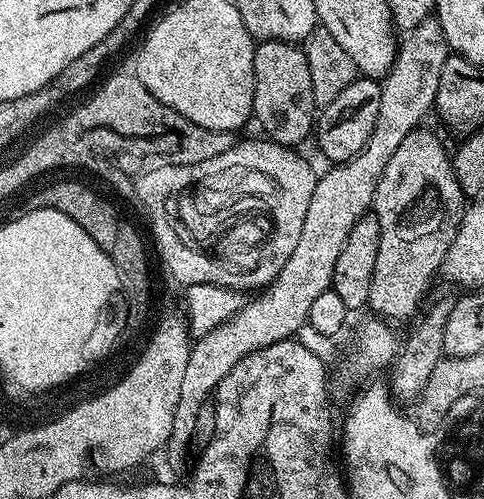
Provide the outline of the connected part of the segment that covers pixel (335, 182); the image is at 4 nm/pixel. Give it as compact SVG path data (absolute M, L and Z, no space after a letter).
M431 17L420 21L408 32L408 37L398 43L398 54L394 57L394 63L390 72L381 80L382 92L380 93L380 113L376 113L376 125L372 129L372 137L368 137L368 145L356 157L352 157L345 165L334 165L331 171L321 172L316 181L316 189L312 189L312 201L308 201L308 213L304 215L304 223L300 232L300 241L292 255L283 261L278 276L265 288L266 295L260 295L256 299L251 298L245 306L239 309L234 316L224 325L212 329L207 335L201 335L190 348L188 365L184 369L184 377L180 384L180 401L176 401L176 417L172 417L172 433L168 437L165 449L167 451L166 465L180 473L186 467L186 455L190 451L192 433L196 430L196 417L200 409L207 406L208 400L218 389L218 383L242 360L248 353L256 349L264 349L268 345L276 345L276 341L293 339L299 333L301 327L307 326L306 318L308 309L316 302L320 293L331 290L330 282L336 261L340 257L340 249L344 249L344 241L348 241L348 233L352 233L352 225L360 221L374 206L374 194L376 185L400 141L408 137L419 126L418 123L426 114L431 114L436 89L440 89L440 73L444 69L444 61L448 54L444 29L440 29L437 18Z

